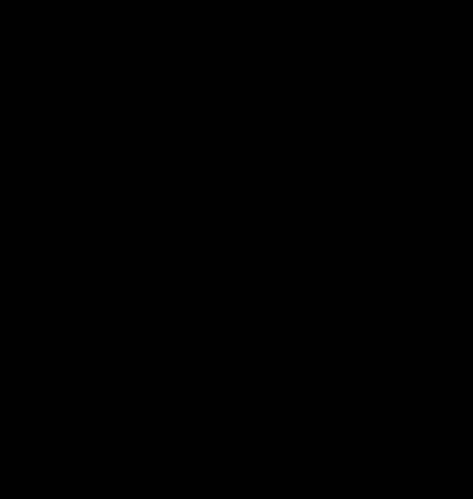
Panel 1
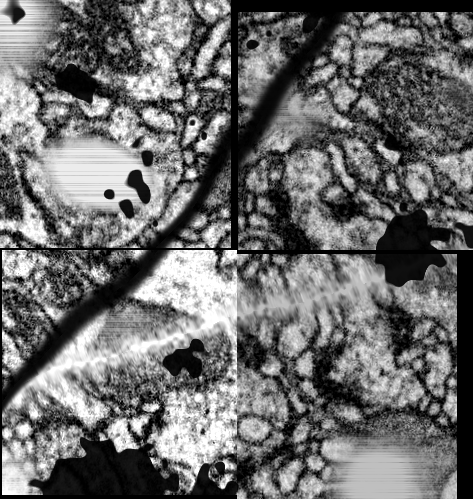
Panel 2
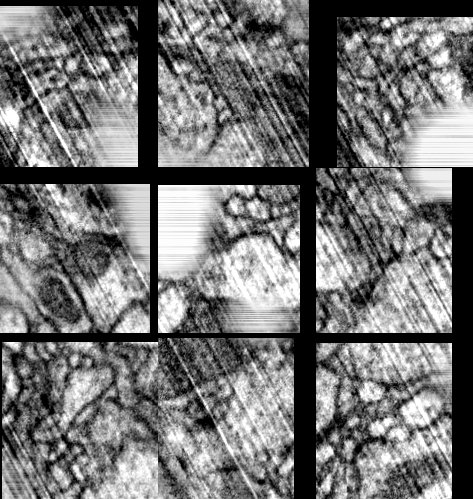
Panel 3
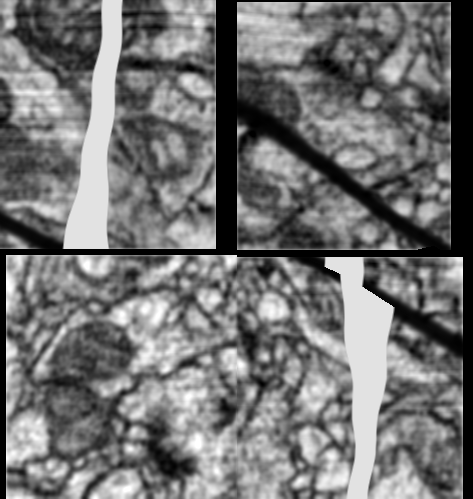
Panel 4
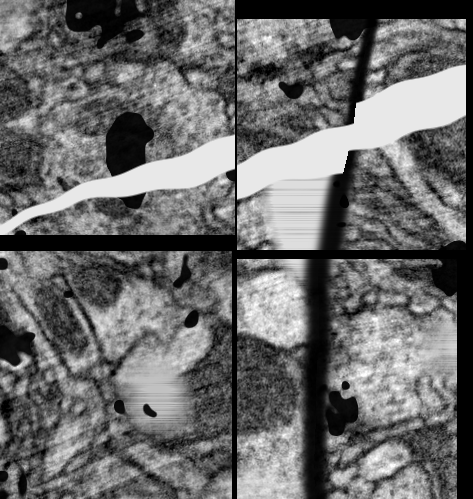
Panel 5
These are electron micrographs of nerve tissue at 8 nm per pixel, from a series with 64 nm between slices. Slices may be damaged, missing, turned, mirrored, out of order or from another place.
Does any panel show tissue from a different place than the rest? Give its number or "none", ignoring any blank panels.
none

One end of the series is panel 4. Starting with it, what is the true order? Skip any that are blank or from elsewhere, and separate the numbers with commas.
4, 2, 5, 3

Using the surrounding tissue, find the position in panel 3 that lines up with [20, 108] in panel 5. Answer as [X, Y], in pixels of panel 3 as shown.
[5, 101]

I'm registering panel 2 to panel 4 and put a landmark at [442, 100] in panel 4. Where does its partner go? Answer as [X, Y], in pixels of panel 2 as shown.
[340, 378]

